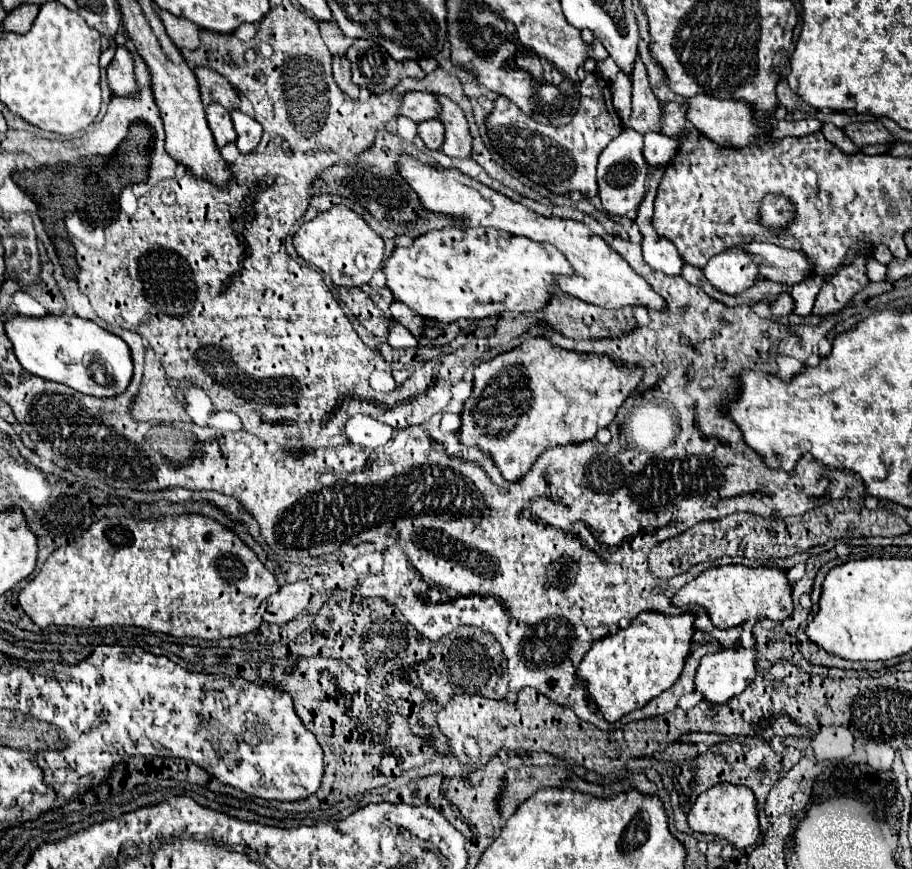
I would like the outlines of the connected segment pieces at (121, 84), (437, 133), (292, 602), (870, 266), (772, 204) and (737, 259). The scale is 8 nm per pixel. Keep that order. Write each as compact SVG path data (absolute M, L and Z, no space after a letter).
M124 46L116 48L116 56L106 68L108 86L116 96L136 96L140 92L134 80L134 56Z
M428 120L418 124L418 136L430 150L440 150L444 144L444 126L440 120Z
M294 582L282 586L264 604L262 618L268 624L286 624L294 620L310 602L312 586L310 582Z
M868 258L868 260L866 260L866 276L868 276L872 282L880 282L880 280L884 280L884 276L886 276L886 266L880 264L880 262L876 262L874 258Z
M768 194L762 198L760 202L760 220L766 228L774 228L774 230L784 230L786 224L790 222L792 216L792 202L784 196L776 196L776 194Z
M728 248L708 260L704 276L724 294L740 294L754 286L758 278L758 264L754 264L744 250Z

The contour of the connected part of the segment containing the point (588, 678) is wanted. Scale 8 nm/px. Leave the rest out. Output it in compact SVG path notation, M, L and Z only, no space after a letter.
M642 612L626 630L594 640L576 670L576 680L584 684L588 698L596 704L604 720L612 724L632 710L646 706L678 680L690 652L692 634L694 614L664 616L658 612Z

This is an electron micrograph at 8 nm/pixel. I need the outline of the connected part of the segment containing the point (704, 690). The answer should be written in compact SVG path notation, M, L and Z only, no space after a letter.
M726 648L714 654L706 654L700 660L694 678L694 690L702 694L710 704L726 704L730 698L744 692L744 688L756 678L754 670L754 648Z

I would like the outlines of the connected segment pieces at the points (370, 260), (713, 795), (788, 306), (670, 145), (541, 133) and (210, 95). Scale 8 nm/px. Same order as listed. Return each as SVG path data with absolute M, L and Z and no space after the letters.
M344 204L332 206L330 210L320 212L314 220L304 222L294 234L294 246L298 256L328 274L334 286L356 288L368 284L372 274L382 268L384 260L382 236L374 232L358 212L346 208Z
M718 784L698 796L694 802L692 810L688 812L688 826L694 832L700 834L712 834L716 838L728 840L734 848L748 848L752 846L758 836L760 836L760 826L758 826L758 810L756 810L756 800L750 788L746 786L734 786L734 784Z
M782 292L768 308L770 308L770 314L774 314L774 316L788 316L794 308L794 300L788 292Z
M650 132L644 136L644 156L650 168L658 164L666 166L676 152L678 152L678 142L674 138L668 138L656 132Z
M586 74L582 80L582 100L578 112L568 124L556 128L530 120L514 102L500 96L494 102L494 112L486 120L486 128L494 150L532 182L540 182L554 194L578 190L586 198L593 198L598 194L596 166L600 150L604 150L606 144L621 133L620 118L612 108L610 82L598 74Z
M196 68L194 70L198 84L200 84L200 94L202 94L202 102L208 104L222 104L228 110L236 110L240 106L240 98L236 88L218 72L208 70L208 68Z

